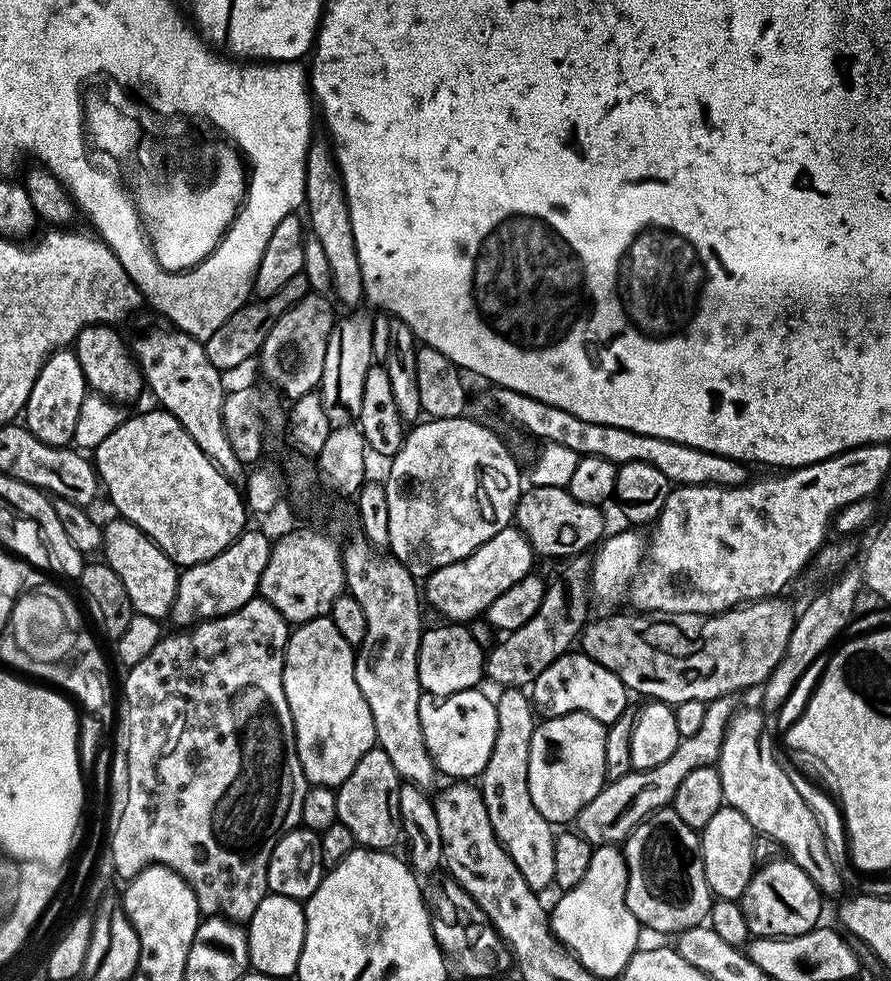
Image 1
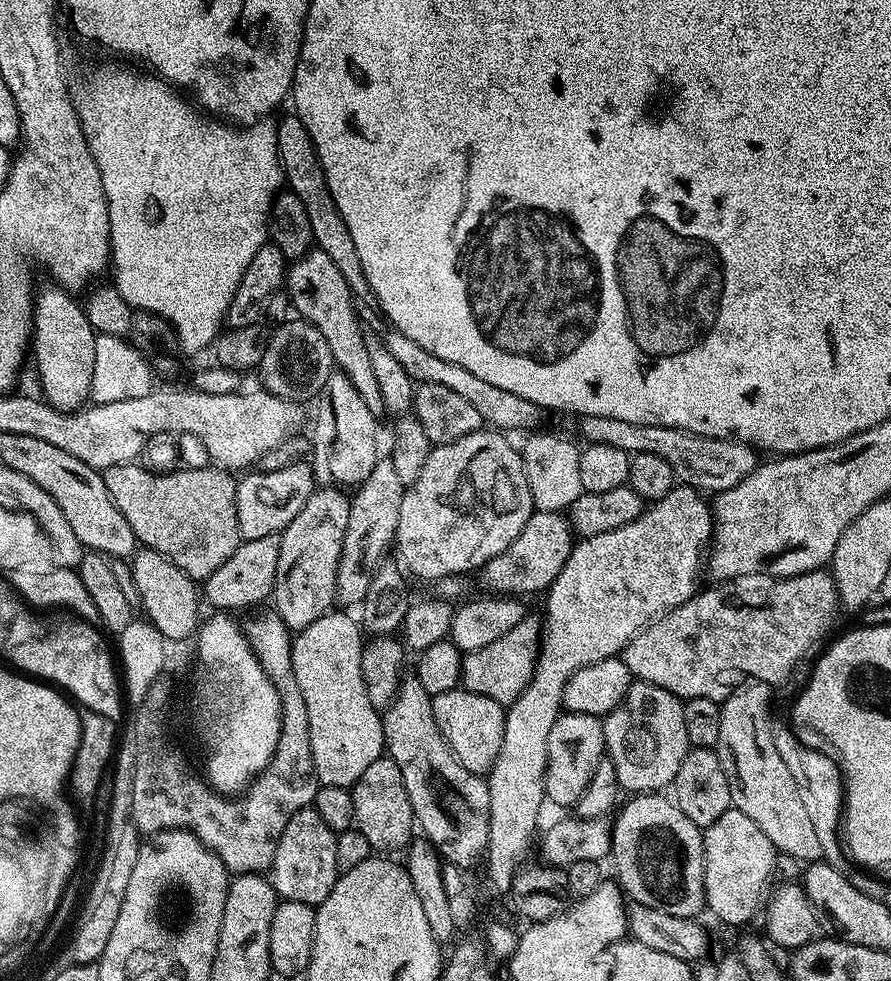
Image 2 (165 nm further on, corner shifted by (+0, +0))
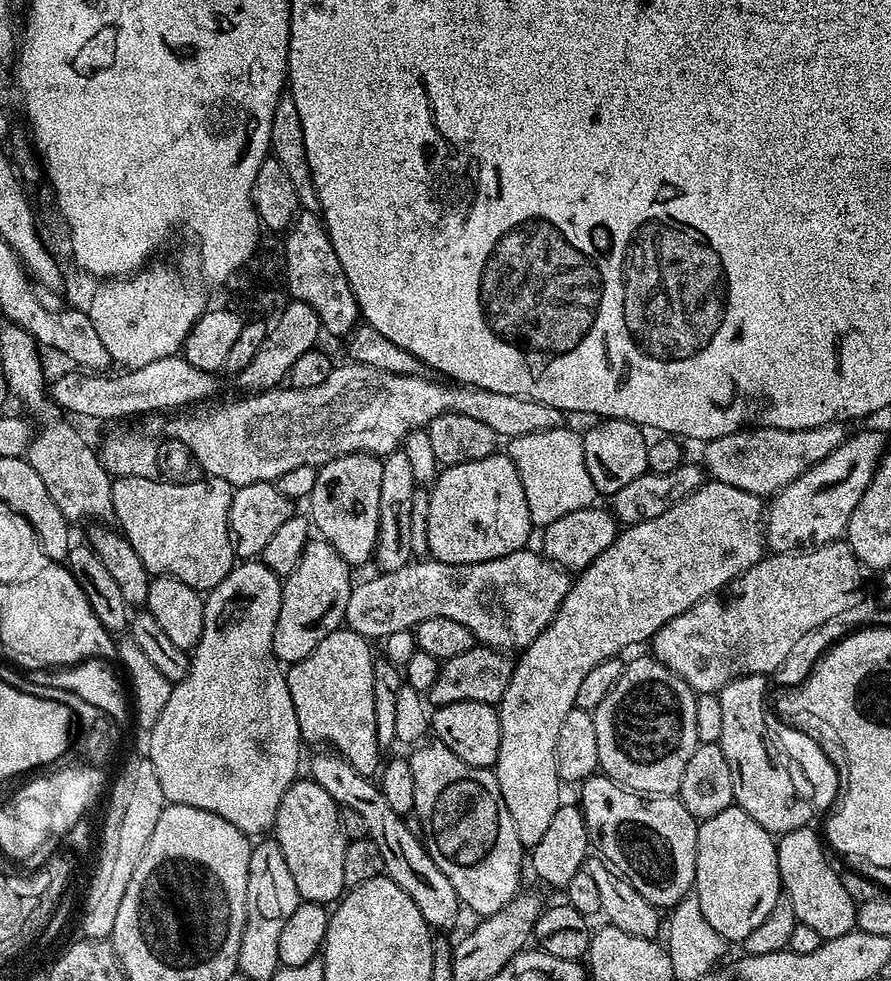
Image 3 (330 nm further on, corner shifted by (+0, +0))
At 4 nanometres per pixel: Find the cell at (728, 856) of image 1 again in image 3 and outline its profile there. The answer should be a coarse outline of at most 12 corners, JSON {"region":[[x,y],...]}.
{"region":[[735,806],[699,821],[694,895],[742,942],[782,895],[777,841]]}

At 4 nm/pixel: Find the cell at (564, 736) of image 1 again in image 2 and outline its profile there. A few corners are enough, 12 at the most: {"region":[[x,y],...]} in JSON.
{"region":[[565,711],[546,742],[544,794],[575,806],[605,759],[601,717]]}

